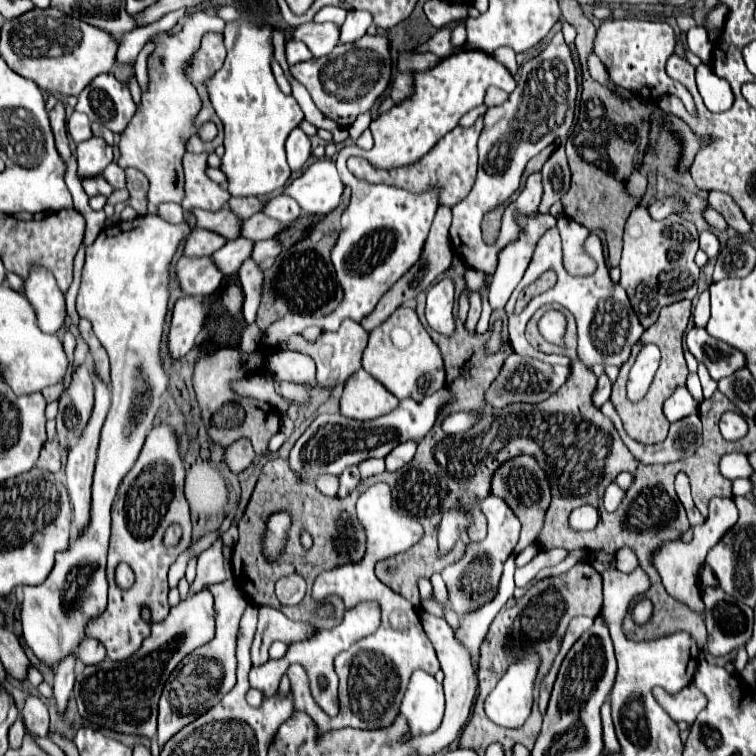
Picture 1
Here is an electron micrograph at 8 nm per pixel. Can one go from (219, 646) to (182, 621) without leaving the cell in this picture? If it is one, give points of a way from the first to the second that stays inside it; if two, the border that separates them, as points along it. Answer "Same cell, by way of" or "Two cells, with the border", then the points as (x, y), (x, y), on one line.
Two cells, with the border (177, 666), (186, 655), (190, 655), (190, 653), (198, 650), (202, 645), (213, 639), (215, 615), (212, 594)

